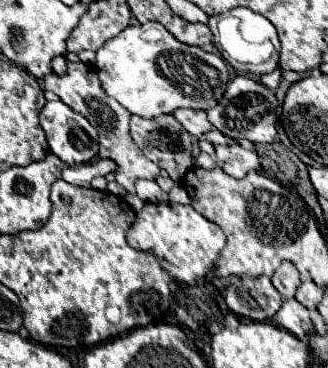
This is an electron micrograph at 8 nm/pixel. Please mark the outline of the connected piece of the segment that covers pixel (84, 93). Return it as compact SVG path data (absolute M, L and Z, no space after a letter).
M67 62L67 74L65 76L57 76L57 74L49 74L43 82L45 82L45 90L55 92L69 108L73 108L75 112L83 114L99 132L99 156L101 158L111 158L117 162L119 170L117 170L117 182L129 192L135 194L135 180L139 178L147 178L147 180L157 180L157 176L161 174L161 168L151 162L141 148L133 142L131 134L129 134L129 120L131 120L131 112L127 108L123 108L117 100L113 100L111 96L105 96L99 80L97 80L97 72L93 66L87 66L83 62Z

